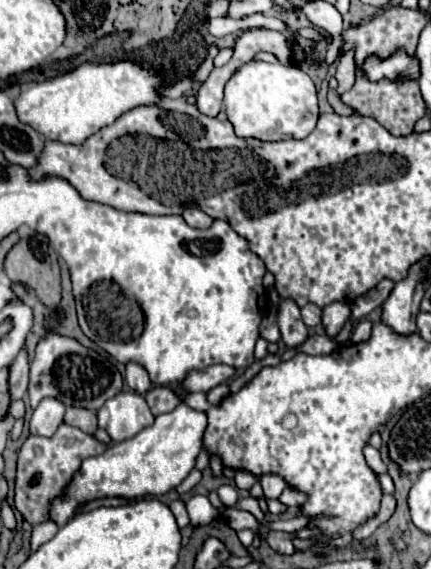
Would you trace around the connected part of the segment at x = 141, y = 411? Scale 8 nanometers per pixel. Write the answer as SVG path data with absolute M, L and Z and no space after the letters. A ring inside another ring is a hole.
M118 393L98 409L98 427L106 429L114 443L134 437L152 423L154 415L138 393Z

